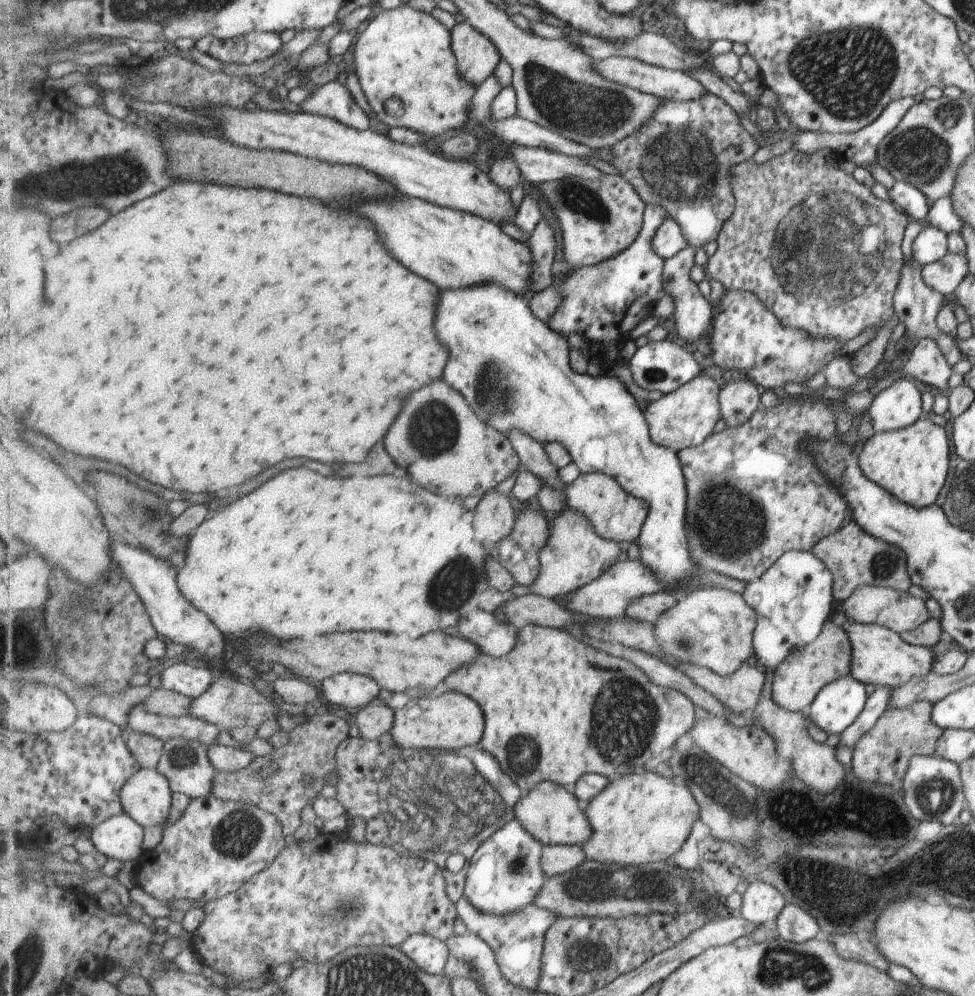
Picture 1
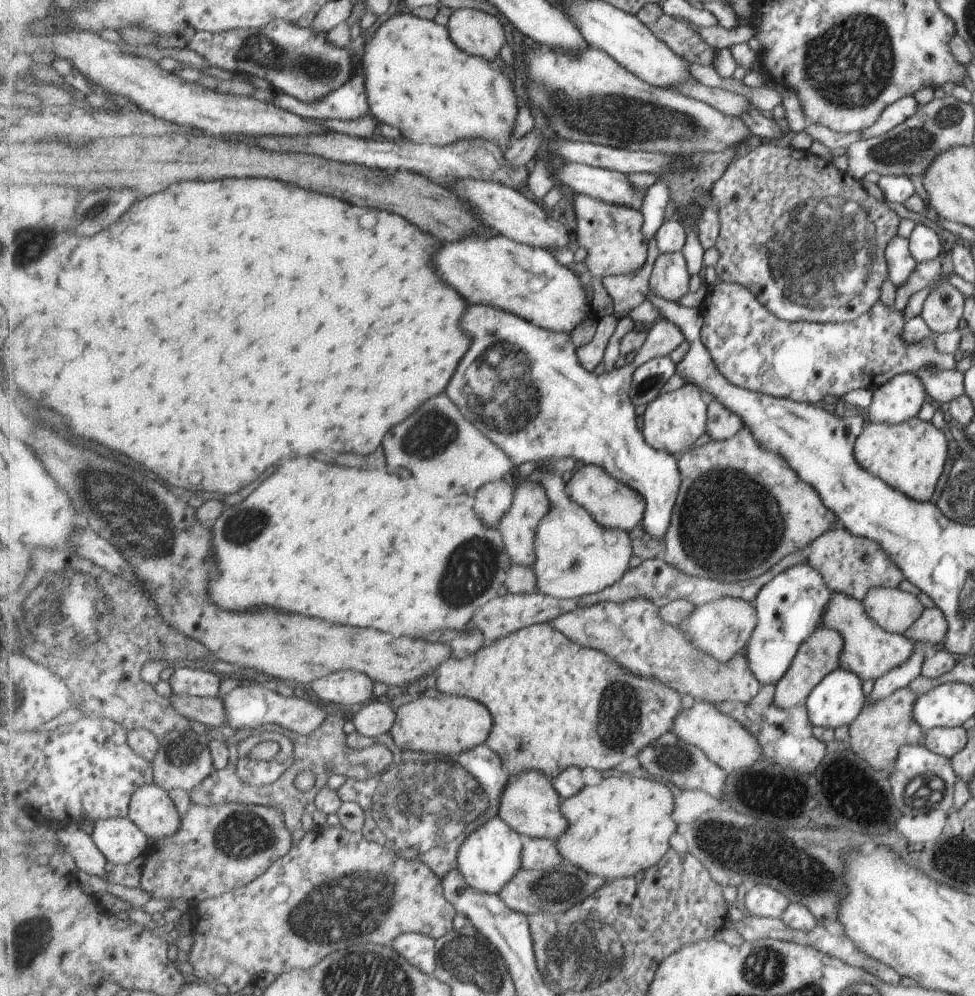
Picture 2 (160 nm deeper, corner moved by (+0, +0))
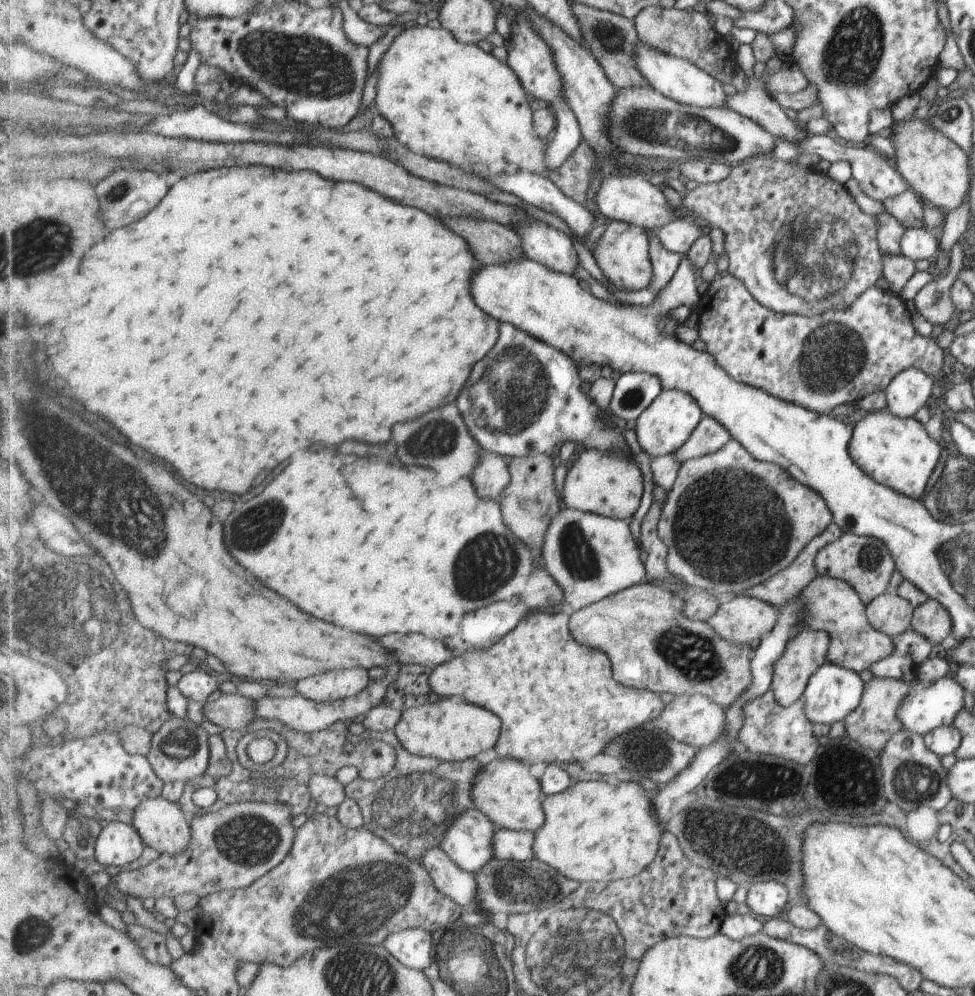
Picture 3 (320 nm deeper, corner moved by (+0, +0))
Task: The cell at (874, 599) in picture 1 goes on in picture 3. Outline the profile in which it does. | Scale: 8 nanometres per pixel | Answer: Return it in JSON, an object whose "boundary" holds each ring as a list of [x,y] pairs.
{"boundary":[[[881,593],[870,600],[865,608],[867,608],[865,616],[869,624],[890,638],[901,635],[911,626],[912,614],[915,610],[909,601],[886,593]]]}

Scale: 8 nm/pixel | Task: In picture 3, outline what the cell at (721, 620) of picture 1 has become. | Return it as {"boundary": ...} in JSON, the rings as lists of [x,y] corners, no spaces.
{"boundary":[[[743,593],[722,598],[716,613],[705,623],[729,643],[753,644],[775,626],[777,613],[768,602]]]}

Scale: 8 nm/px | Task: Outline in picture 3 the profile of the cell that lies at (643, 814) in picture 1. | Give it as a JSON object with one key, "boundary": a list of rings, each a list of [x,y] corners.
{"boundary":[[[602,777],[600,780],[577,781],[563,792],[546,795],[543,808],[547,823],[533,833],[534,856],[551,872],[579,883],[608,883],[640,875],[659,854],[660,840],[665,832],[664,828],[660,828],[649,793],[643,794],[641,790],[634,779],[619,782]]]}

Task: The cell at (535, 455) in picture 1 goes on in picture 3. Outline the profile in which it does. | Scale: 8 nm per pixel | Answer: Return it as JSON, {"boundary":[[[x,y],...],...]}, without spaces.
{"boundary":[[[564,506],[553,517],[542,550],[541,566],[563,587],[570,612],[646,582],[646,564],[639,559],[641,549],[629,522],[623,519],[589,515]]]}

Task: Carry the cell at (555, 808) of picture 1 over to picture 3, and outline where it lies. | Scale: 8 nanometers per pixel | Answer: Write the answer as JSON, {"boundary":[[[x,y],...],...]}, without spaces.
{"boundary":[[[497,756],[490,762],[482,765],[483,770],[479,771],[474,778],[472,784],[473,804],[475,808],[485,813],[497,826],[504,829],[513,829],[516,831],[529,831],[534,833],[539,831],[545,823],[547,823],[547,816],[543,808],[545,794],[541,781],[531,772],[529,772],[529,764],[523,761],[510,758],[501,758]]]}

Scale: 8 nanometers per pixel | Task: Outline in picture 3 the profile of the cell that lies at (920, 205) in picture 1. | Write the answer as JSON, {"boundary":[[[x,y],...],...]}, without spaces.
{"boundary":[[[862,144],[846,145],[843,156],[849,163],[850,177],[871,200],[881,202],[909,190],[892,162],[875,148]]]}

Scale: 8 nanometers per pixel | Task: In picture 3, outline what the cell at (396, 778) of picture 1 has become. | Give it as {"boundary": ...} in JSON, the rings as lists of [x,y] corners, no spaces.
{"boundary":[[[367,729],[367,732],[361,734],[361,738],[357,735],[351,736],[348,742],[359,744],[372,740],[389,743],[395,749],[398,758],[396,765],[391,772],[375,780],[367,780],[358,776],[346,785],[346,795],[349,799],[355,799],[359,804],[364,816],[365,827],[389,841],[395,849],[407,854],[410,859],[420,860],[425,851],[430,848],[437,848],[444,843],[445,832],[453,826],[458,816],[465,816],[465,811],[475,808],[472,784],[476,774],[483,768],[474,759],[451,762],[413,754],[403,746],[395,730],[378,733],[369,732],[369,729]]]}

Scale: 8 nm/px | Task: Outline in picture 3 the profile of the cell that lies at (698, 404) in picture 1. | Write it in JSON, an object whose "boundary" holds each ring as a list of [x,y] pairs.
{"boundary":[[[665,389],[648,410],[636,420],[635,433],[638,444],[649,454],[650,458],[665,456],[681,448],[689,440],[692,431],[702,418],[701,408],[687,393]]]}

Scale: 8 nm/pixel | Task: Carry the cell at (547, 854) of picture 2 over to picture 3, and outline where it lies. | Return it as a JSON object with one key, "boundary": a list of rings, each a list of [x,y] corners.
{"boundary":[[[497,828],[496,857],[503,860],[530,861],[535,859],[534,834],[529,831]]]}

